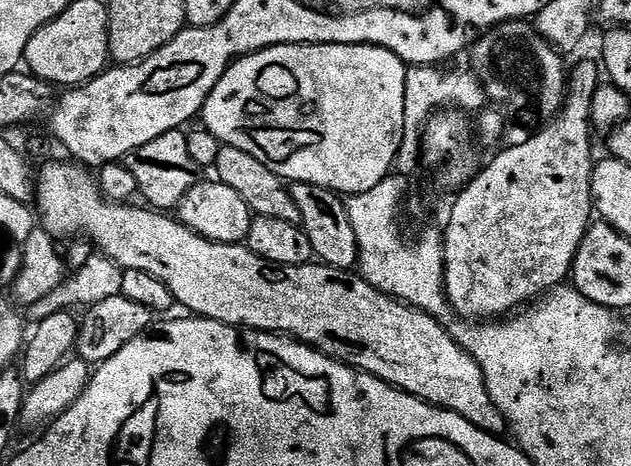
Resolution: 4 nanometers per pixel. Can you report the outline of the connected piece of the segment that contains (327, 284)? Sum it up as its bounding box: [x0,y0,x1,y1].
[35,162,507,434]

